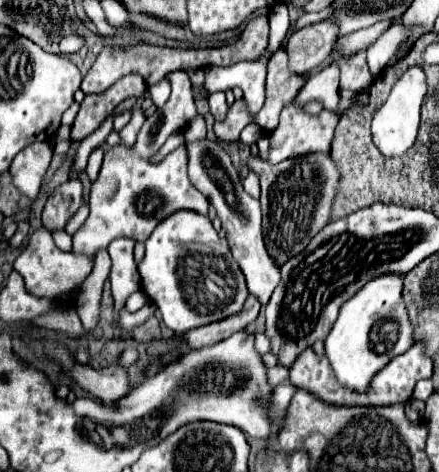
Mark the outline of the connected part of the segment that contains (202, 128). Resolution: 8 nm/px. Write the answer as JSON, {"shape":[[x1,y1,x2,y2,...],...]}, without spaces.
{"shape":[[197,115,185,129,185,141,193,142,205,138,207,134,206,123,201,115]]}

